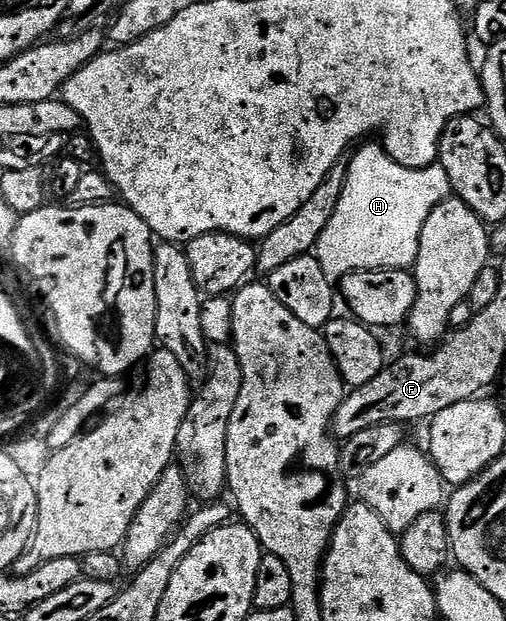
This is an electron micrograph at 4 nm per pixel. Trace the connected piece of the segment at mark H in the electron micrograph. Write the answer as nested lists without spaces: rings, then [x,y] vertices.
[[[362,145],[360,147],[362,150],[359,151],[354,158],[350,157],[348,159],[349,170],[347,172],[345,187],[343,188],[343,196],[339,196],[339,208],[335,208],[335,216],[331,216],[327,228],[323,228],[323,236],[319,236],[319,240],[317,241],[315,256],[323,268],[323,272],[327,272],[327,276],[331,280],[340,280],[344,274],[349,274],[352,270],[409,270],[416,266],[423,224],[427,224],[427,216],[431,216],[431,212],[436,206],[445,201],[451,194],[449,181],[447,180],[447,172],[443,172],[443,168],[439,164],[428,166],[422,170],[403,168],[403,164],[399,164],[386,152],[384,145],[364,146],[365,145]]]

